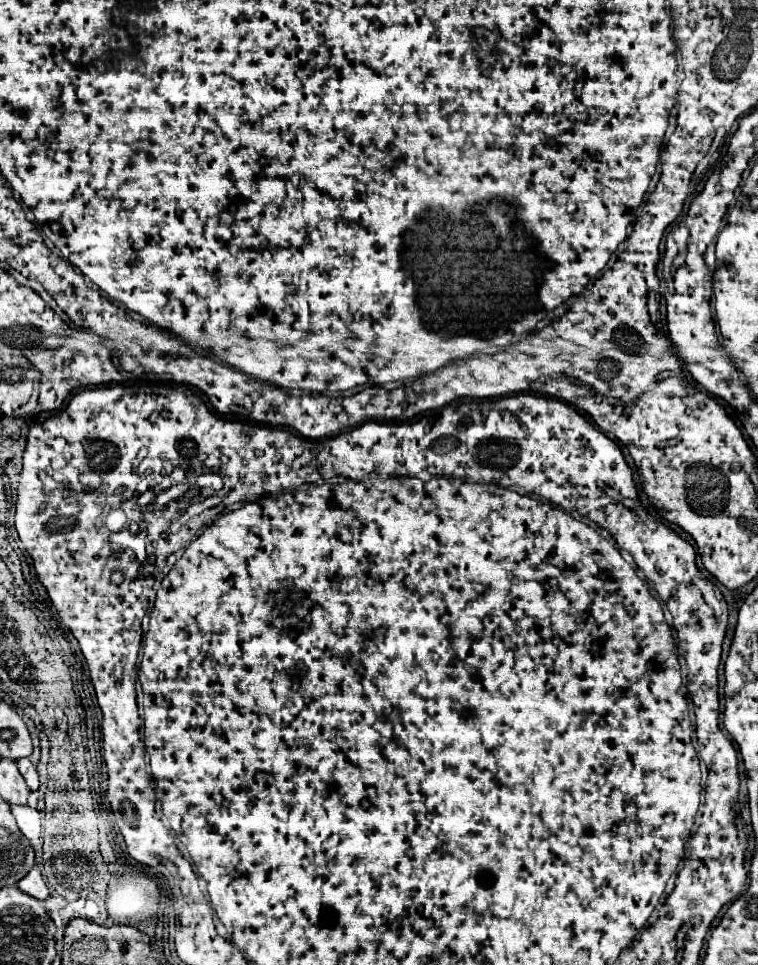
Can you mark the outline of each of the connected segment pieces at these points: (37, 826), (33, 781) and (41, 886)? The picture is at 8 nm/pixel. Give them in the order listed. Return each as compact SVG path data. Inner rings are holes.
M11 805L11 811L17 819L17 825L21 833L29 841L37 841L41 837L41 821L39 821L39 811L27 805Z
M19 759L17 765L19 765L19 771L21 771L23 779L27 781L29 789L31 789L31 791L37 791L37 789L39 789L39 775L37 775L35 765L33 765L29 759Z
M33 867L33 869L17 883L17 887L19 887L21 891L25 891L27 895L39 899L39 901L43 901L43 899L49 897L49 889L47 889L47 885L45 885L45 881L43 881L43 877L41 877L41 871L39 871L37 867Z

